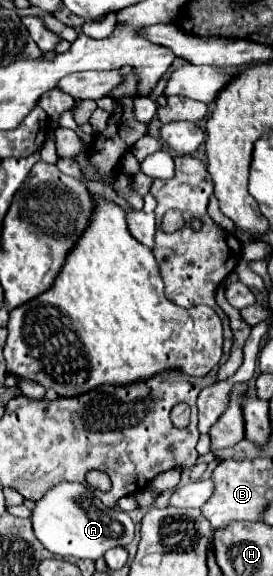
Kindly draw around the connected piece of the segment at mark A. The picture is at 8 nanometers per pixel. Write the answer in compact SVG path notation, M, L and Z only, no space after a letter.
M60 482L36 502L36 508L32 510L32 528L36 538L52 554L90 560L102 558L110 548L126 548L134 540L132 518L122 510L118 512L118 508L104 506L100 498L92 494L92 490L86 490L84 484L76 482Z

